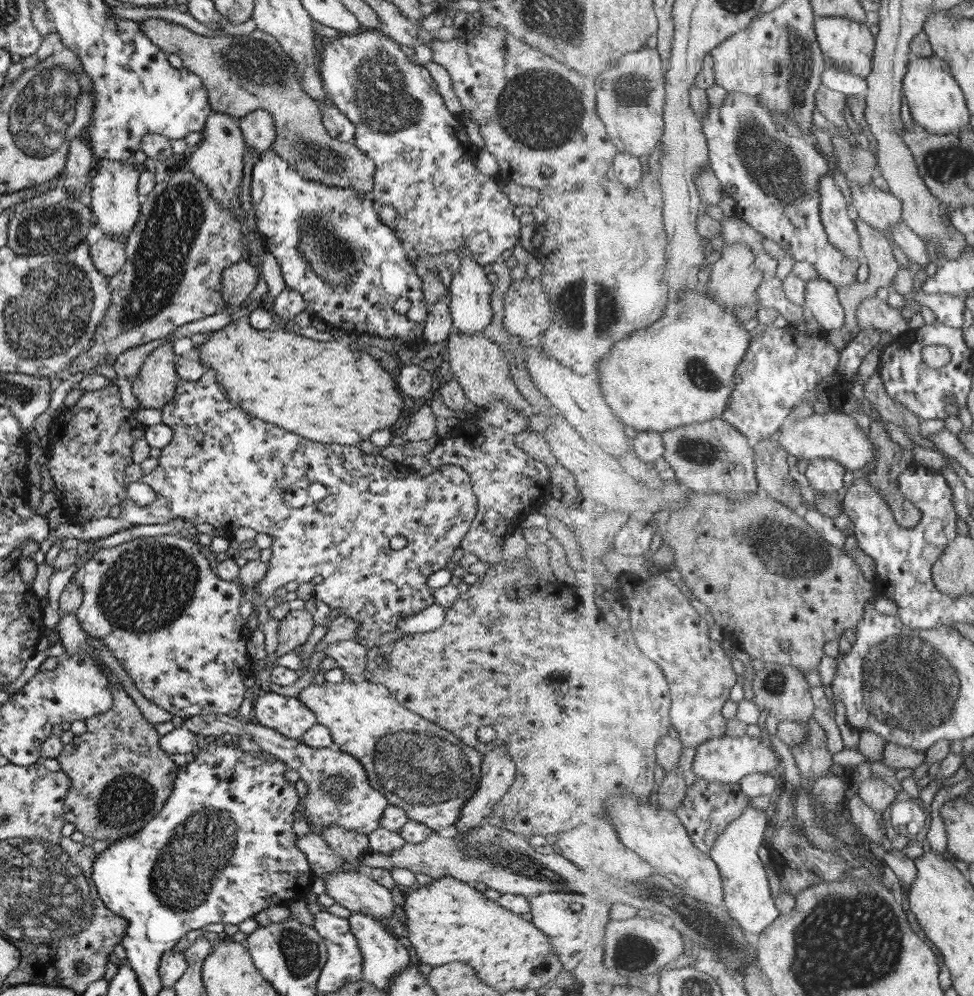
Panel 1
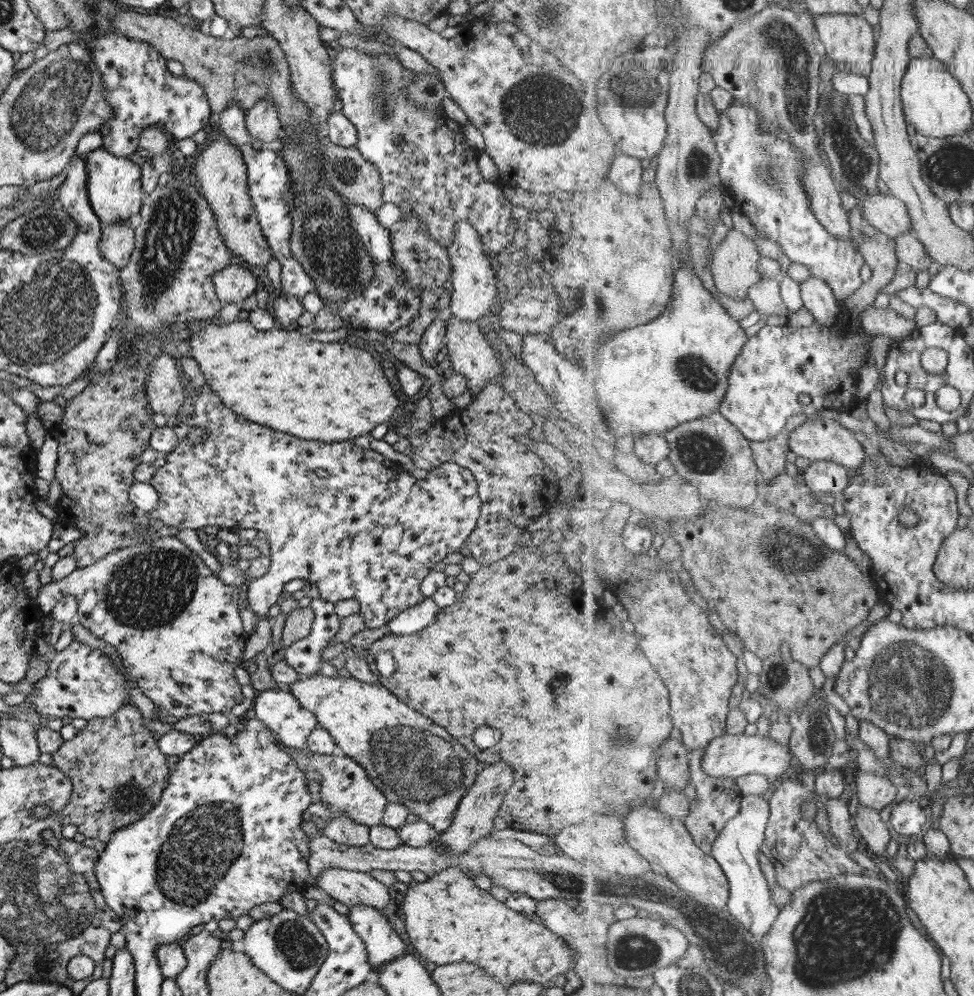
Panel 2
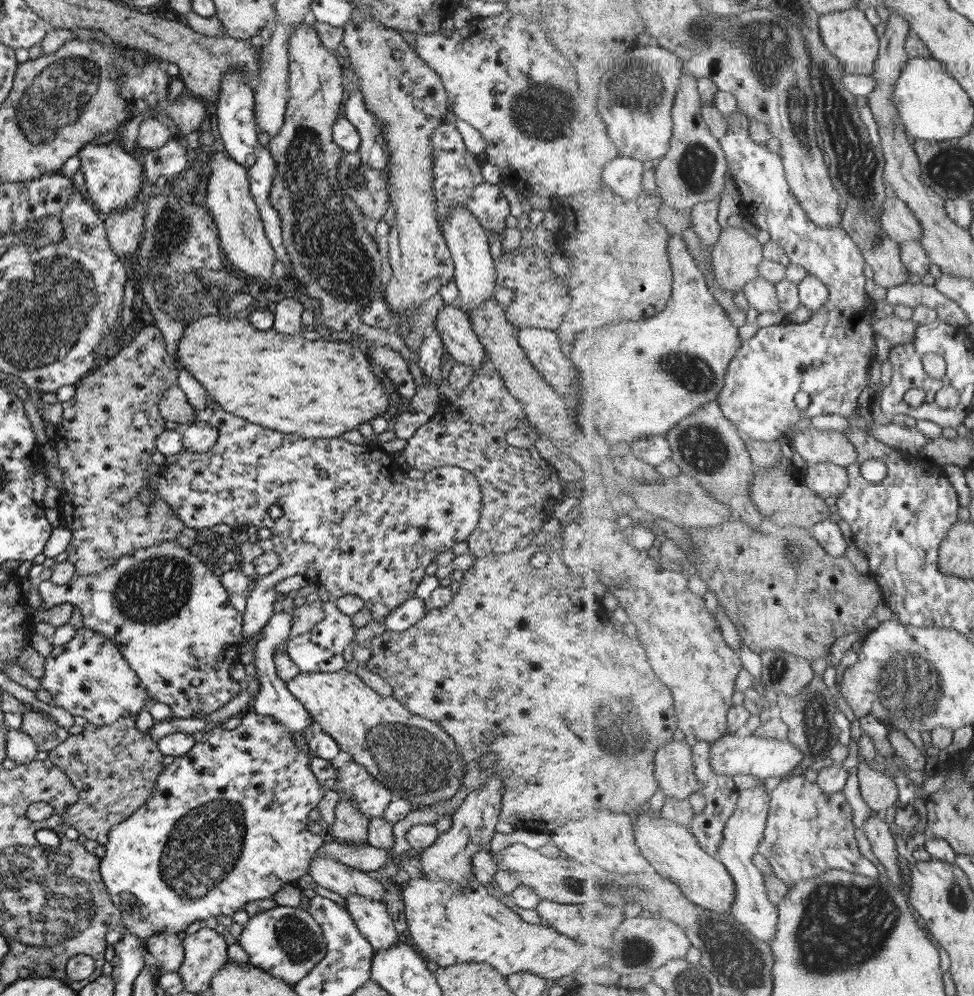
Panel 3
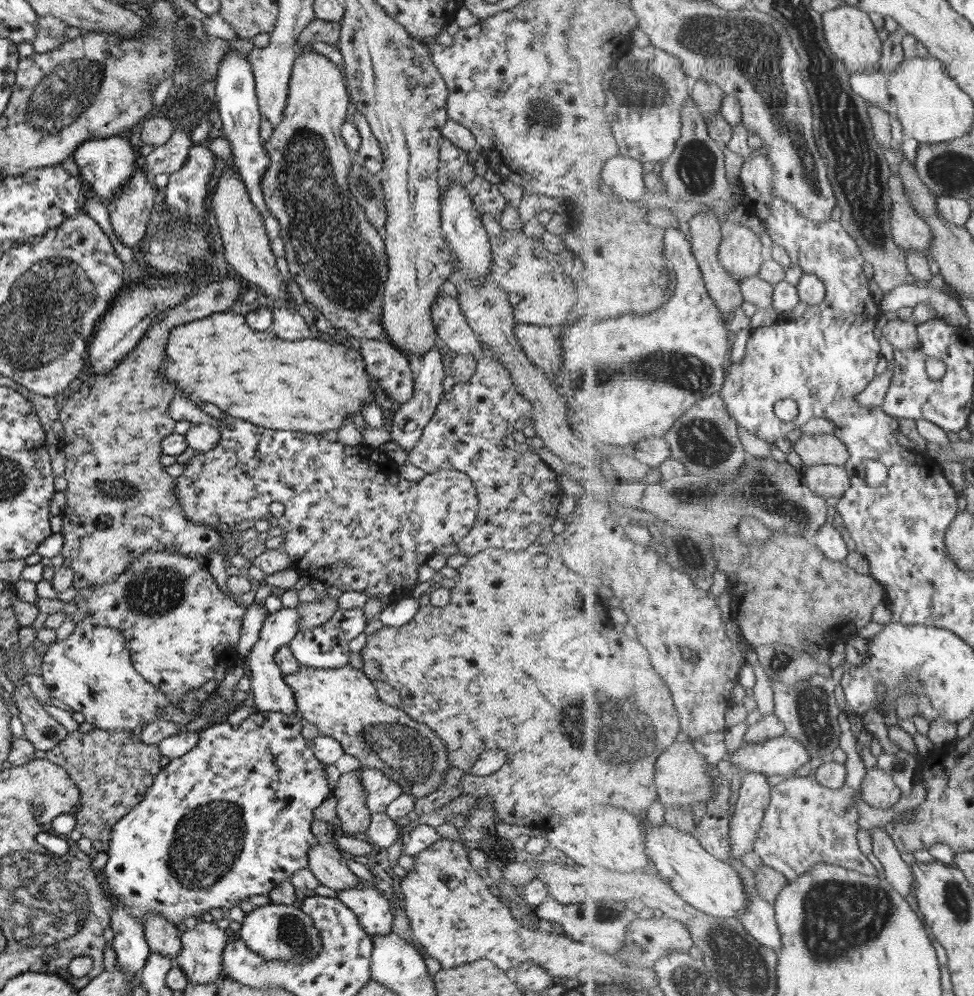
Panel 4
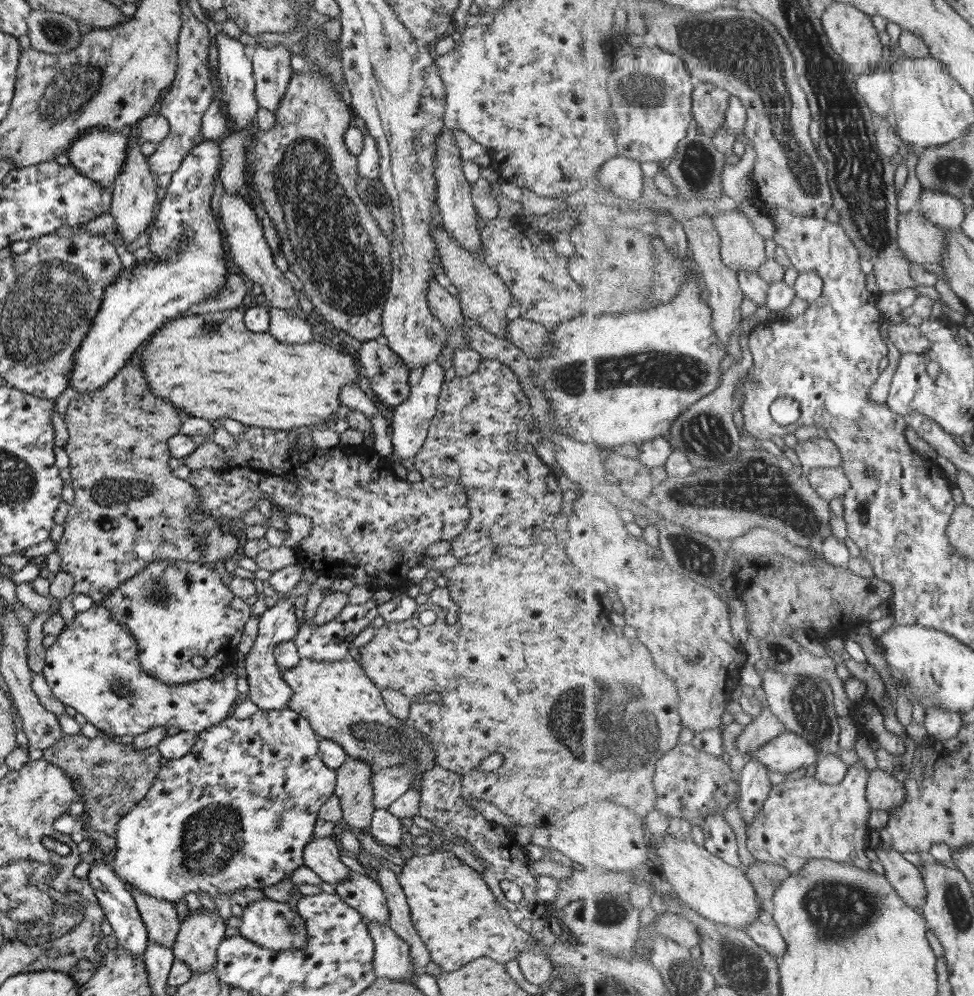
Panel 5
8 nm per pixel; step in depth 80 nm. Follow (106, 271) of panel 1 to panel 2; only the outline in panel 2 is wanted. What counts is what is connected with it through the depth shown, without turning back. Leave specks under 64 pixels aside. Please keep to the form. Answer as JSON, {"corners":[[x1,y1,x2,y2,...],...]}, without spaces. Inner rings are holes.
{"corners":[[130,219,127,223,100,225,102,229,97,252,101,252,101,256,115,268,120,269,129,261,129,253,133,249,134,222]]}

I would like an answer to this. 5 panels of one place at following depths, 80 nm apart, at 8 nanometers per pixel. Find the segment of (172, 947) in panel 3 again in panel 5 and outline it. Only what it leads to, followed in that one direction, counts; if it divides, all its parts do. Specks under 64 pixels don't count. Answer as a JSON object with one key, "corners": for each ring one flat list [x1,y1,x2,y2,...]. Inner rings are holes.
{"corners":[[137,889,131,890,130,895,146,928,148,942,171,948,179,930,174,906]]}

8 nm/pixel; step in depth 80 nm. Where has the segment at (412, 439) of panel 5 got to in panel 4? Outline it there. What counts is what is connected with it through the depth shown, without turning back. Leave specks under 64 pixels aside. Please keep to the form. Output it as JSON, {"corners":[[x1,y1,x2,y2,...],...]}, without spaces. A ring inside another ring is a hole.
{"corners":[[436,342,421,358,423,363,419,368,419,374,413,381,413,394,408,402,401,403,398,409,391,416,390,440,397,445,397,449,409,451,415,446,423,432,423,427,429,422,436,409,436,404,441,400,443,394,441,381,443,380,443,369,438,351,439,342]]}

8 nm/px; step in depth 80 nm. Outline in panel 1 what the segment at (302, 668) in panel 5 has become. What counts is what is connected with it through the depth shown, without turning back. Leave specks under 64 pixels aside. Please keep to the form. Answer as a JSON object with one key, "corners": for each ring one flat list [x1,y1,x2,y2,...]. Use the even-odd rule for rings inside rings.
{"corners":[[352,679,349,682,344,680,338,683,331,681,323,681,322,683,309,683,303,687,296,696,313,714,316,718,316,723,325,726,329,730,331,741,337,744,339,751,350,754,353,758,358,760,358,763,364,768,368,783,377,791,380,792,388,802,389,805,401,807,406,814,406,818,411,821,417,821,427,826,432,831,443,830,447,826,451,826,458,819,460,808,463,803,469,800,469,797,476,791,478,778,481,772,480,764,482,755,474,748,463,744,455,736,445,731,443,728,436,726,434,722,424,719,422,716,411,712,409,709,402,707,399,702,389,694,389,691,382,684,375,684,364,679]]}

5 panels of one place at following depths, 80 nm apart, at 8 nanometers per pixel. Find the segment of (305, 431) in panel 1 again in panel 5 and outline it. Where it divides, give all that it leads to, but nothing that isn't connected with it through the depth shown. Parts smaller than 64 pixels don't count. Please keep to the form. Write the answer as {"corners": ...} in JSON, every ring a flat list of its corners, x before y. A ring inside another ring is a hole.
{"corners":[[237,308,173,318,156,329,150,335,148,341,140,345,140,366,143,368,142,375,153,397,167,401,174,409,178,408,180,412,183,412,184,416,204,418,205,420,219,420,220,422,221,418,229,418,229,420,237,420,237,422,240,422,244,426,267,428,274,431,284,431,299,426,311,426,311,424,315,424,319,420,319,416,321,416,321,424,319,426,325,427,326,422,340,406,338,401,339,388,351,382,357,384,361,378,359,364,354,362,355,354,347,355,347,353,342,353,341,347,336,345,327,345,316,341,305,342,303,344,285,344,277,342,267,332,251,332,245,328,242,321,242,311]]}

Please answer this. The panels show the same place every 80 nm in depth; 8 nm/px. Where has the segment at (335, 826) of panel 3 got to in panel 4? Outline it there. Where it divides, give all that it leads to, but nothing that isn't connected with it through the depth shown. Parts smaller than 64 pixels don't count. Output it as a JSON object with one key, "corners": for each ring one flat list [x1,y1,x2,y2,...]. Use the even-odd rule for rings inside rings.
{"corners":[[360,769,339,775,331,796,337,799,336,820,340,822,333,834,363,836,370,823,370,812,366,809,366,792,358,779]]}

